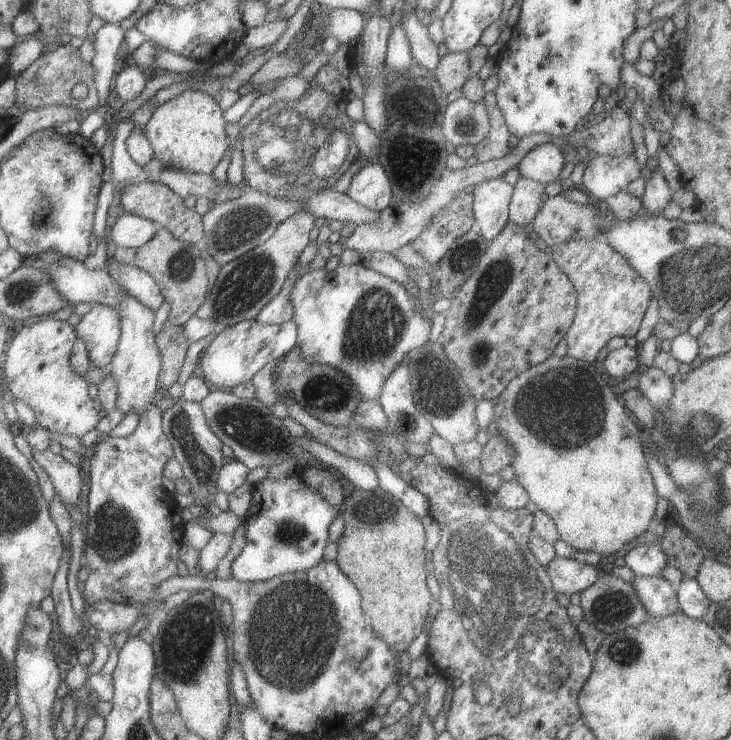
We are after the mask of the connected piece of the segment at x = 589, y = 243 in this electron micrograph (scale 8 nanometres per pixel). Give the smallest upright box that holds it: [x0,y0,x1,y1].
[551,238,652,363]

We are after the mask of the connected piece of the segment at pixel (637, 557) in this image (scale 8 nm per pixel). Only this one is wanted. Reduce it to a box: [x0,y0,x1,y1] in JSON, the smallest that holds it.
[625,544,668,576]

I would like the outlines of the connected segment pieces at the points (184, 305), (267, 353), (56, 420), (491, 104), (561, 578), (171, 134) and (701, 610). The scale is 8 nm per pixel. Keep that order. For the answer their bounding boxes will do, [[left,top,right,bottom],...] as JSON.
[[136,226,211,328],[201,319,299,391],[2,316,102,438],[476,92,510,163],[547,556,603,594],[147,90,230,174],[676,578,711,619]]

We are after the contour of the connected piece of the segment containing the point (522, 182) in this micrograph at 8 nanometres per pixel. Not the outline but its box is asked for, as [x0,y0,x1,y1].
[509,178,546,228]

